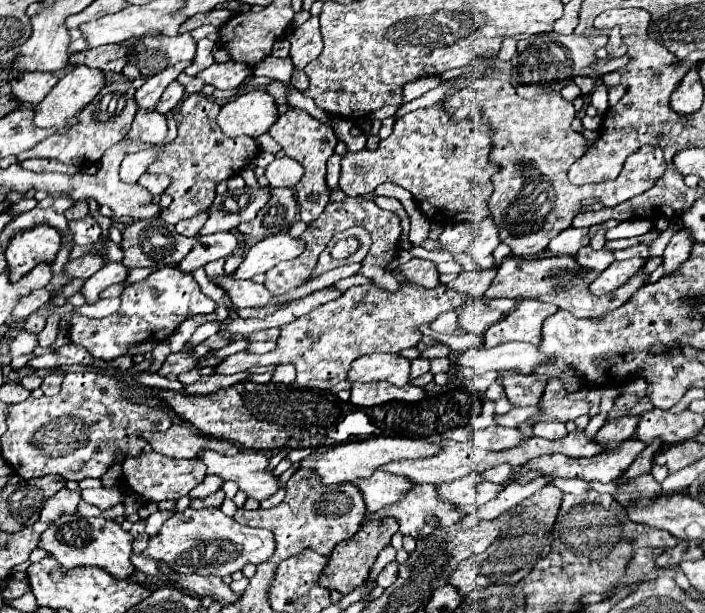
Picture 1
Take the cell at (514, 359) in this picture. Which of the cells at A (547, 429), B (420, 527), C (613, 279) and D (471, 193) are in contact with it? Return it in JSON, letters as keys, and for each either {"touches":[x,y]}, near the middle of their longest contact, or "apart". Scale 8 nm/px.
{"A":"apart","B":"apart","C":"apart","D":"apart"}

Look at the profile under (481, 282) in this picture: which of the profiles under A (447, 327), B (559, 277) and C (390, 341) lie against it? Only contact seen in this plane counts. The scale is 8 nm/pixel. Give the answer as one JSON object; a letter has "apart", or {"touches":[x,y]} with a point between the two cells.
{"A":"apart","B":{"touches":[491,282]},"C":{"touches":[459,291]}}

